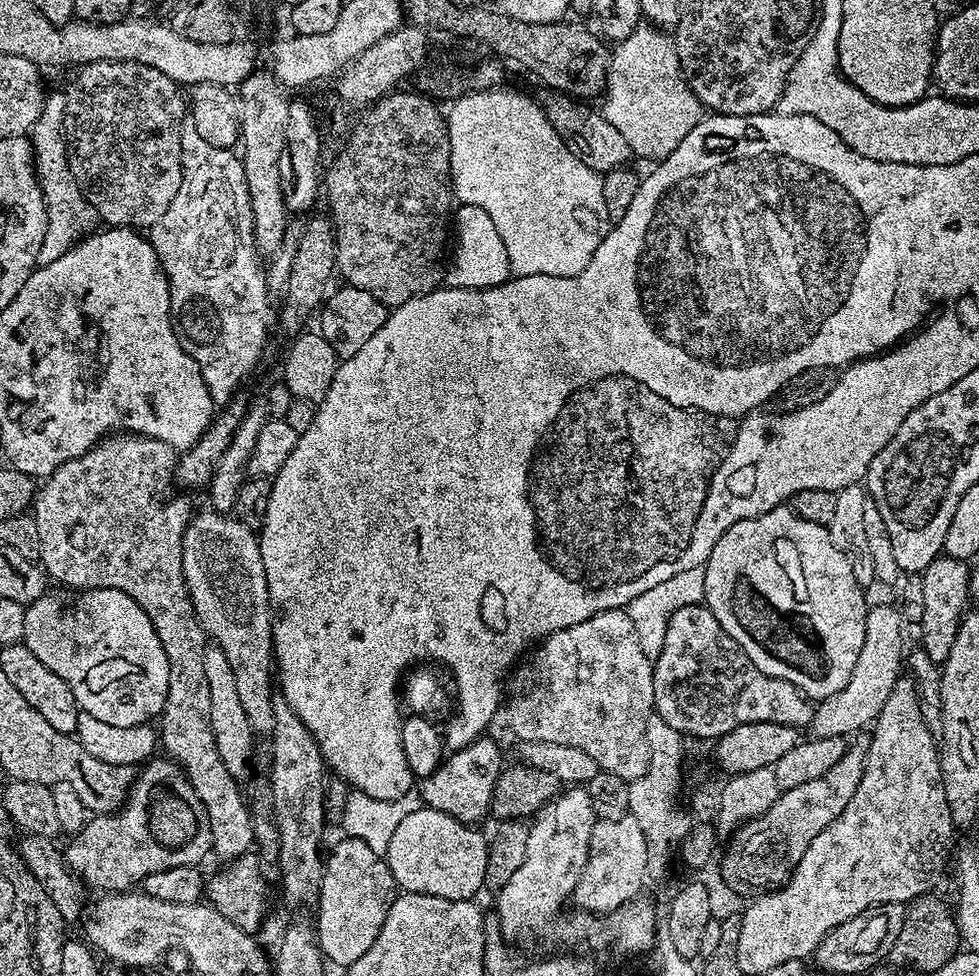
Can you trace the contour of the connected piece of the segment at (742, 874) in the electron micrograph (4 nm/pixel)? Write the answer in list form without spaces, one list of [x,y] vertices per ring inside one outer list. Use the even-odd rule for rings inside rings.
[[[857,735],[845,747],[842,758],[838,758],[838,762],[834,762],[834,766],[830,766],[826,774],[821,774],[819,778],[813,778],[810,782],[802,782],[802,786],[783,789],[765,813],[756,820],[749,820],[732,833],[727,841],[728,849],[724,852],[724,865],[720,868],[720,876],[730,891],[737,892],[740,896],[746,895],[747,892],[763,894],[779,888],[792,877],[793,870],[802,858],[802,854],[806,852],[806,846],[810,846],[810,842],[814,842],[814,838],[818,838],[818,834],[822,834],[822,830],[826,830],[826,826],[830,826],[830,822],[834,822],[834,818],[838,818],[838,814],[846,810],[850,798],[854,798],[854,790],[858,790],[858,782],[862,782],[866,766],[868,742],[867,735]]]

